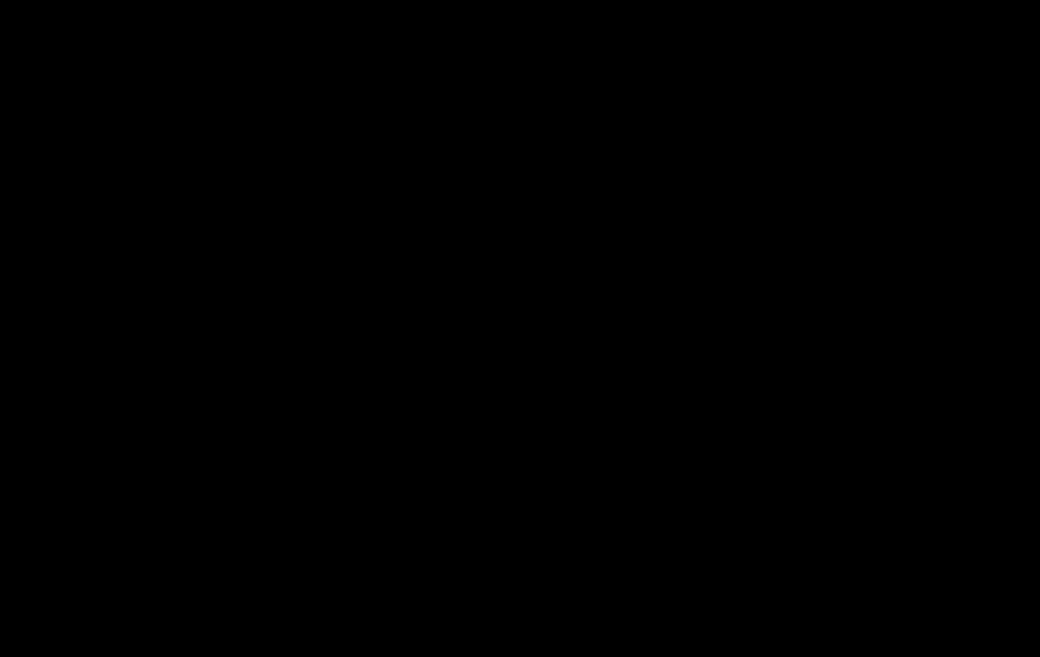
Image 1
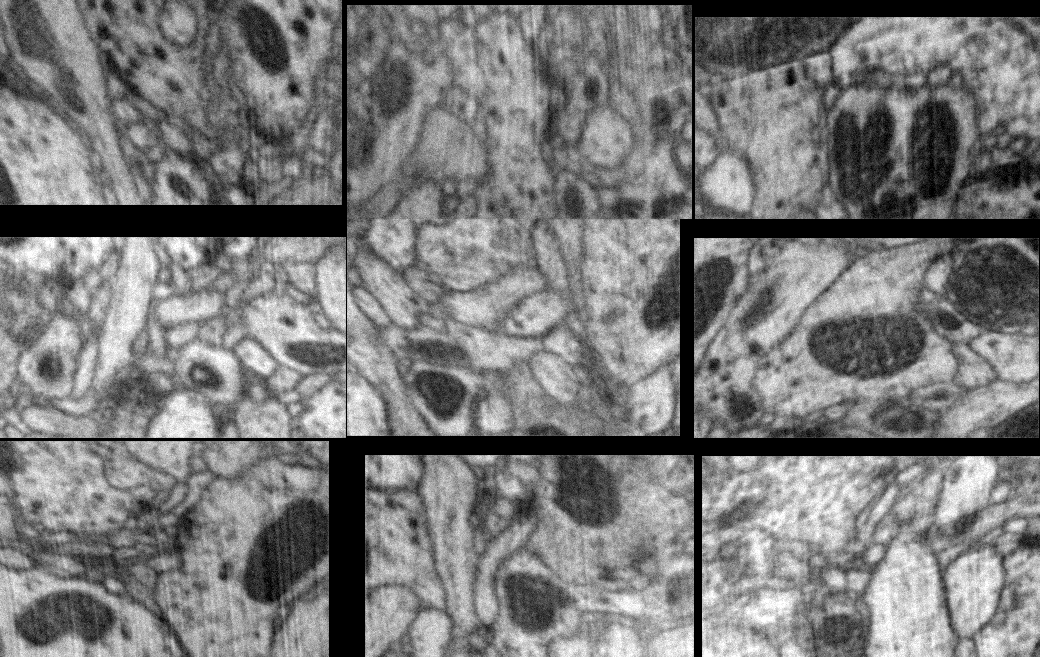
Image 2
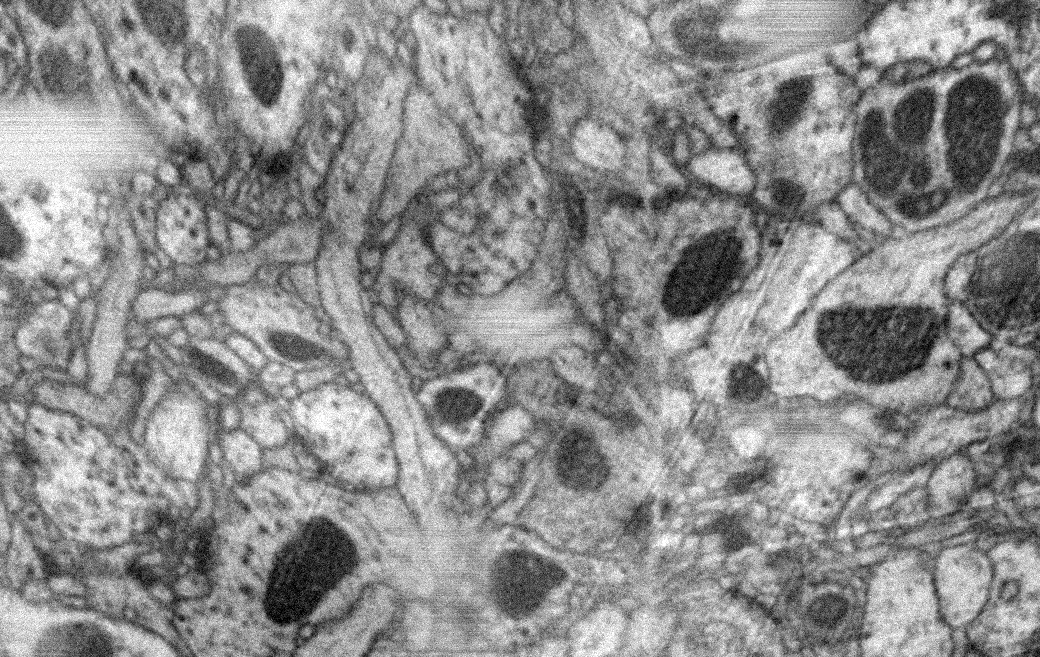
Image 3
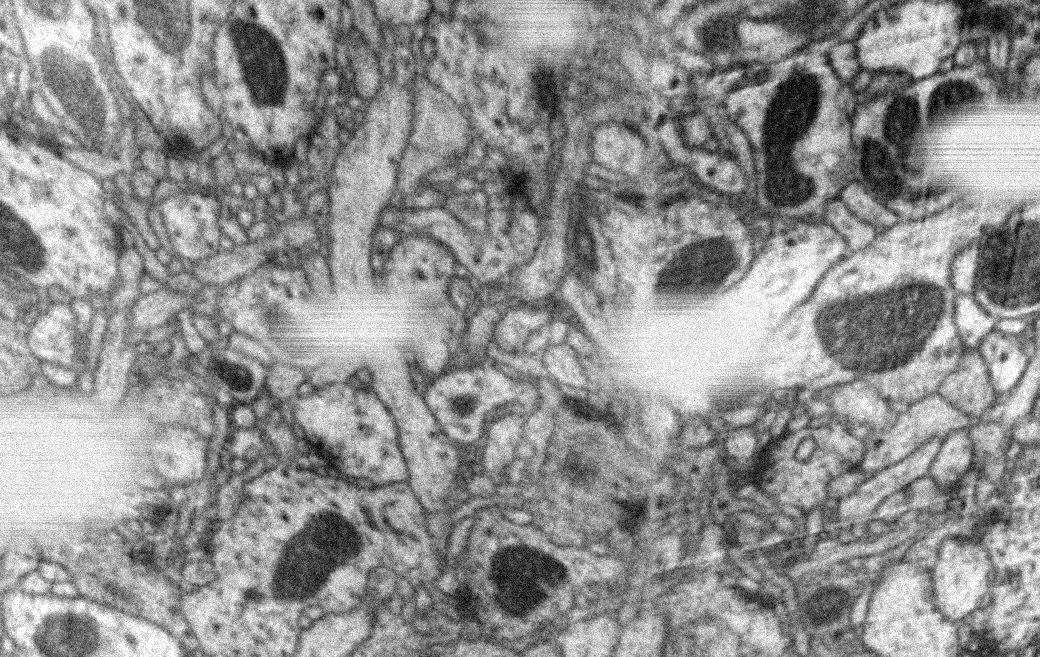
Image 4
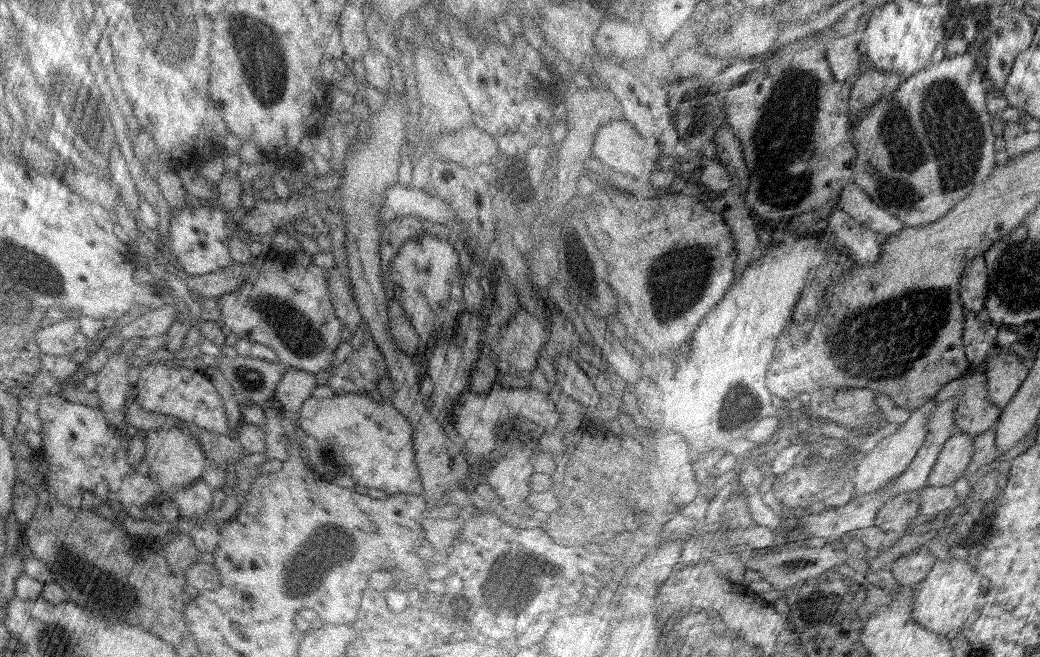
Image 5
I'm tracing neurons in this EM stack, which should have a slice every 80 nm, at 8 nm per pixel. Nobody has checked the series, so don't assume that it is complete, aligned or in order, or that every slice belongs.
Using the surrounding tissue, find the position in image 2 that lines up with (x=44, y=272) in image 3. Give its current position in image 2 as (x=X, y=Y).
(x=61, y=276)

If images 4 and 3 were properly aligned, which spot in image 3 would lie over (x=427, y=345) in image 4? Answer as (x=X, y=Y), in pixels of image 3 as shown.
(x=424, y=350)

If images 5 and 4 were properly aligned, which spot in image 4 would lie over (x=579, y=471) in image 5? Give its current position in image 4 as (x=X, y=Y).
(x=567, y=459)

